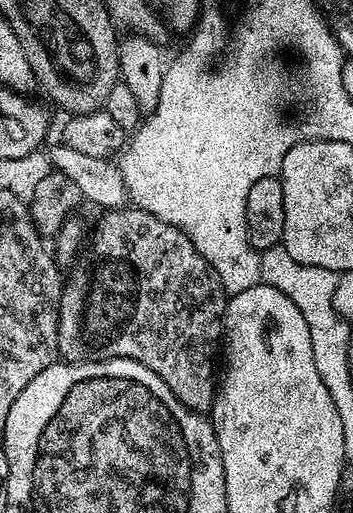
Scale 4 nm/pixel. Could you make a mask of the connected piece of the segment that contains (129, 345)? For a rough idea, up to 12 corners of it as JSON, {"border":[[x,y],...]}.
{"border":[[103,211],[59,357],[135,360],[194,412],[228,299],[179,228]]}

